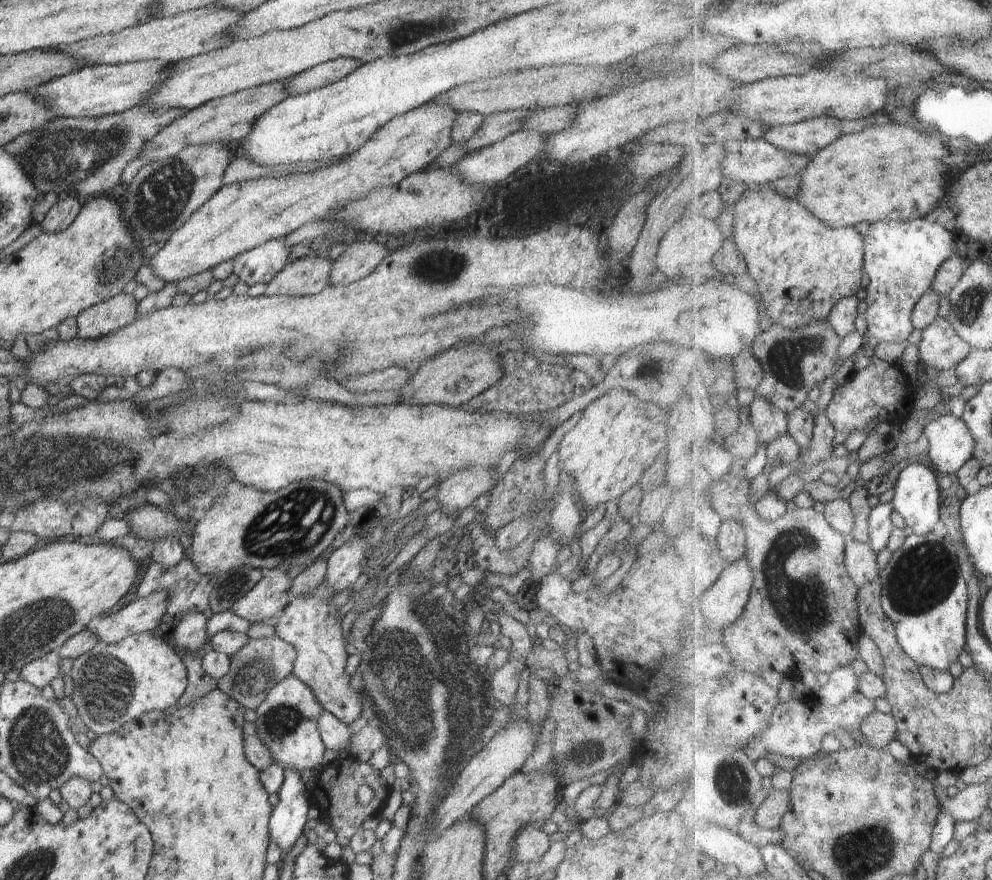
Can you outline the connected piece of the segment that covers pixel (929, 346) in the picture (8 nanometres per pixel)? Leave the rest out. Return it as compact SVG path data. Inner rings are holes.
M939 317L923 332L920 358L939 372L956 369L974 347L964 340L949 317Z

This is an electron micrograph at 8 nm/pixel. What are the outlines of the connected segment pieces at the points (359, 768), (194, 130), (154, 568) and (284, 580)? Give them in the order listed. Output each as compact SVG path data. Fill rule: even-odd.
M348 758L339 759L321 769L318 774L318 781L310 794L313 794L321 814L330 820L331 827L336 832L336 842L343 847L350 845L352 836L369 816L378 816L386 804L390 791L387 786L380 784L379 772L374 770L368 761L359 762L354 758ZM362 784L370 786L374 791L374 799L367 805L360 804L356 799L356 791Z
M282 82L263 84L248 90L238 91L234 94L212 99L199 107L188 111L184 117L171 122L163 128L156 136L149 140L140 157L144 157L149 163L158 159L165 159L176 156L185 146L210 144L211 142L243 141L253 129L255 120L268 112L272 107L280 104L289 92Z
M153 559L146 565L143 578L137 585L136 592L138 597L148 596L150 593L157 590L164 589L169 592L169 605L166 609L166 614L162 617L160 624L156 629L151 630L154 636L164 638L168 632L174 630L177 622L185 612L198 611L203 613L209 608L210 595L214 587L217 585L217 575L203 575L200 574L195 565L191 563L190 559L182 559L178 564L165 568L161 567Z
M281 568L270 569L254 588L232 604L232 614L253 623L266 622L282 612L292 599L291 579Z

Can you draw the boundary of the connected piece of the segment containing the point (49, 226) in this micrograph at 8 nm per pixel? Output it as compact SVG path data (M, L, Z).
M60 196L57 203L53 204L41 222L44 233L59 233L74 222L82 208L82 200L72 196Z

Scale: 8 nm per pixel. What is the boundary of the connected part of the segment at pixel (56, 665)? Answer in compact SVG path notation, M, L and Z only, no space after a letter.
M58 650L50 651L48 654L30 661L20 670L21 680L29 682L32 686L42 690L48 686L60 673L61 658Z

